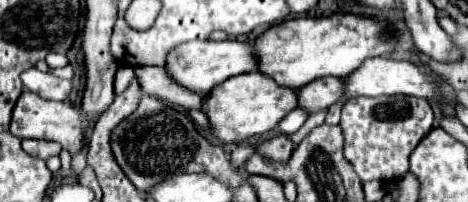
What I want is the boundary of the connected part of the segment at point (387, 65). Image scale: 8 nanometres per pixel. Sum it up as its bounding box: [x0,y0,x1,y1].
[326,58,436,124]

